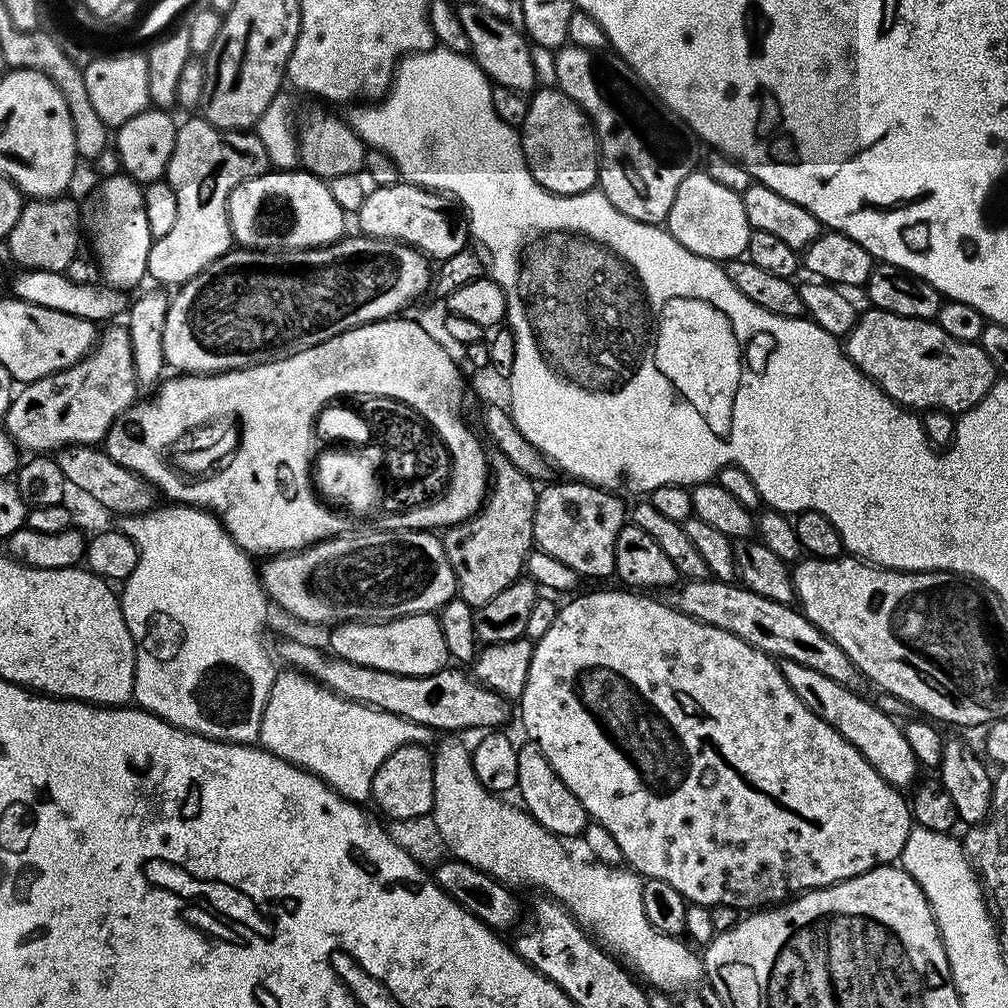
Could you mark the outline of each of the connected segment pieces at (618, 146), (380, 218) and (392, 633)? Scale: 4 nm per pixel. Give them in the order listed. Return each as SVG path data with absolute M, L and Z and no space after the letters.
M565 46L555 53L552 68L556 71L555 87L572 99L588 115L596 130L596 143L600 158L599 191L622 214L643 224L663 225L670 214L674 194L682 186L682 178L697 171L701 159L701 141L681 117L657 98L654 90L638 78L636 71L611 51L592 51L573 46Z
M401 182L385 188L373 187L366 202L362 202L360 211L355 213L354 220L360 223L359 231L363 235L403 240L413 248L420 249L433 261L439 262L458 254L470 244L467 223L455 224L451 208L454 208L454 204L449 197L418 184Z
M419 612L413 616L399 616L397 620L383 622L349 622L338 624L331 629L327 647L331 655L342 658L346 662L354 662L358 666L370 666L374 670L386 670L390 674L403 676L429 676L440 672L449 663L446 638L440 629L440 621L433 613Z

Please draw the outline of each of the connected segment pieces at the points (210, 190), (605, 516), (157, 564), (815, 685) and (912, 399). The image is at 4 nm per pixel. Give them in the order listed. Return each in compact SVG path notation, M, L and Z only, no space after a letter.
M203 118L181 123L166 173L178 198L178 218L170 234L153 239L147 275L157 285L179 286L229 252L234 244L228 217L230 194L243 180L262 175L269 164L266 146L251 131L215 128Z
M564 480L537 493L535 545L574 569L579 577L606 578L615 573L615 546L628 512L619 495L584 481Z
M157 506L150 512L134 514L127 517L126 531L128 537L136 544L140 551L138 562L128 580L123 581L122 588L128 591L128 596L119 597L122 614L125 616L126 626L129 627L130 636L136 647L136 673L134 674L133 694L134 700L145 712L152 712L158 718L170 722L175 728L205 736L211 740L224 740L227 744L255 745L260 738L260 723L262 714L266 710L266 702L270 698L270 690L276 681L277 665L274 663L273 653L264 645L264 623L268 620L270 601L261 577L248 564L188 564L188 548L196 548L196 556L200 560L212 560L215 556L224 556L233 551L232 537L217 517L203 508L191 506Z
M780 660L779 665L790 690L794 690L794 694L798 694L798 698L802 698L802 702L806 702L806 706L810 706L810 710L814 710L814 714L822 718L822 722L838 730L838 734L842 734L846 742L855 746L862 758L866 758L866 762L870 762L870 766L878 770L886 783L901 790L911 789L917 783L918 765L914 750L910 750L910 742L906 742L904 737L903 727L899 723L896 725L878 705L863 700L859 691L834 682L834 678L826 678L826 674L818 674L818 670L802 666L802 662Z
M869 307L867 311L859 313L856 325L847 334L848 357L854 366L858 366L858 370L862 370L862 374L870 377L901 409L940 408L943 412L953 414L969 412L975 404L982 402L982 398L996 383L997 370L990 358L986 358L986 350L982 350L979 343L958 342L958 338L950 338L946 330L931 320L906 318L874 307Z

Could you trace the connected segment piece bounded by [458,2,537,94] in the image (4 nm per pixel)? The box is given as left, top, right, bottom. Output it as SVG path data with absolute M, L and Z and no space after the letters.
M459 5L462 30L466 30L468 52L493 85L501 84L515 92L531 93L537 87L536 64L532 61L533 45L515 23L500 19L478 5Z

